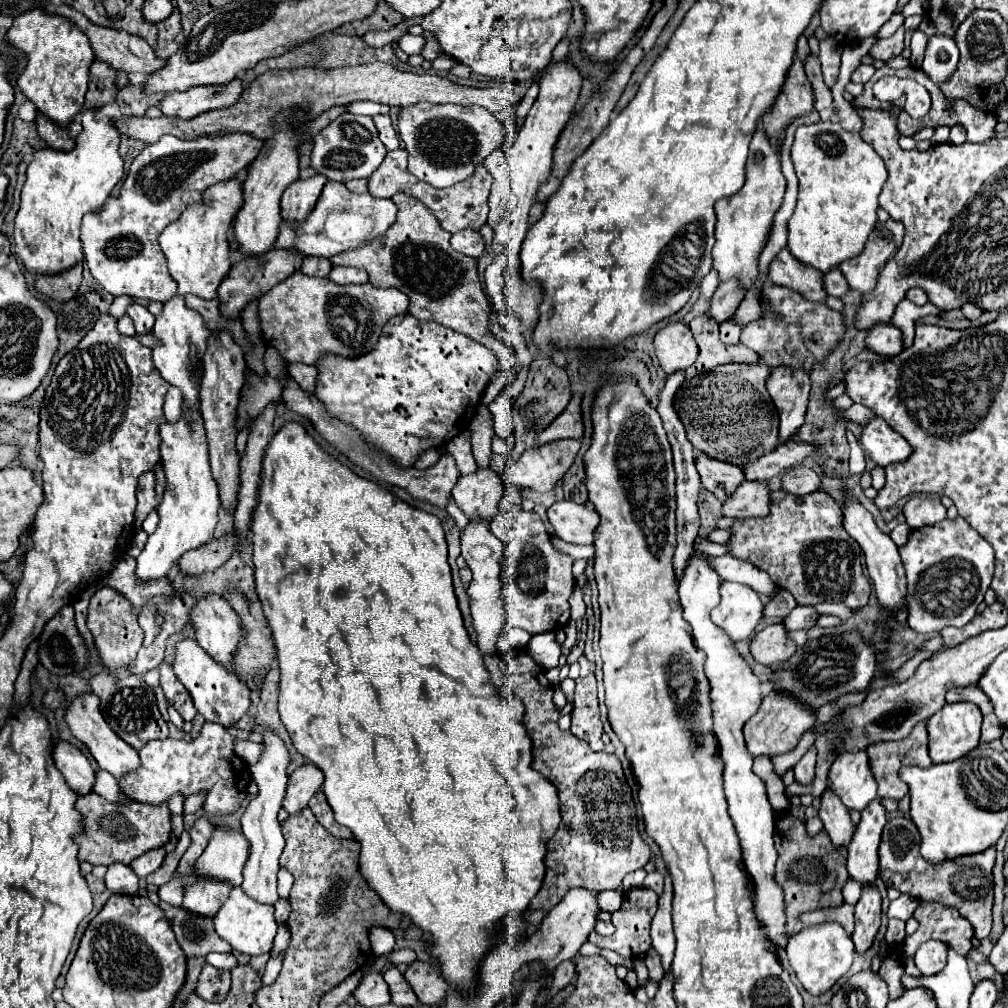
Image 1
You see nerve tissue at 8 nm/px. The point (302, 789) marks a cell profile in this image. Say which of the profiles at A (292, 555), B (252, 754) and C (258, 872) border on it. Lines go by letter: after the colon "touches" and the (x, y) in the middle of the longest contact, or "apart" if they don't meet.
A: touches (319, 769)
B: apart
C: touches (285, 791)

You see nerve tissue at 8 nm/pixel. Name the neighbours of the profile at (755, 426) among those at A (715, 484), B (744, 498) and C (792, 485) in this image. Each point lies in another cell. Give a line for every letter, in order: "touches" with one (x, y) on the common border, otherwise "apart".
A: touches (718, 459)
B: apart
C: apart

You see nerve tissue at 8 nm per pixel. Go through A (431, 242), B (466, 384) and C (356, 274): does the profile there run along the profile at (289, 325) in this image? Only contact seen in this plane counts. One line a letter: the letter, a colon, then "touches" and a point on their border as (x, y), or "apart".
A: touches (397, 289)
B: touches (364, 353)
C: touches (346, 284)

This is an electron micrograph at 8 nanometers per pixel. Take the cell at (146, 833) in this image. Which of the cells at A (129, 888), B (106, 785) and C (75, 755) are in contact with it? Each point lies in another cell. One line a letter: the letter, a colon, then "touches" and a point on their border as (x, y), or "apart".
A: touches (120, 862)
B: touches (108, 799)
C: touches (85, 794)

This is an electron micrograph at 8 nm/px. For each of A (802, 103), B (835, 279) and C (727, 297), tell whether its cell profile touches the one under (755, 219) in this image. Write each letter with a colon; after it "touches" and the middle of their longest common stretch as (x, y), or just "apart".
A: touches (767, 136)
B: apart
C: touches (738, 280)

